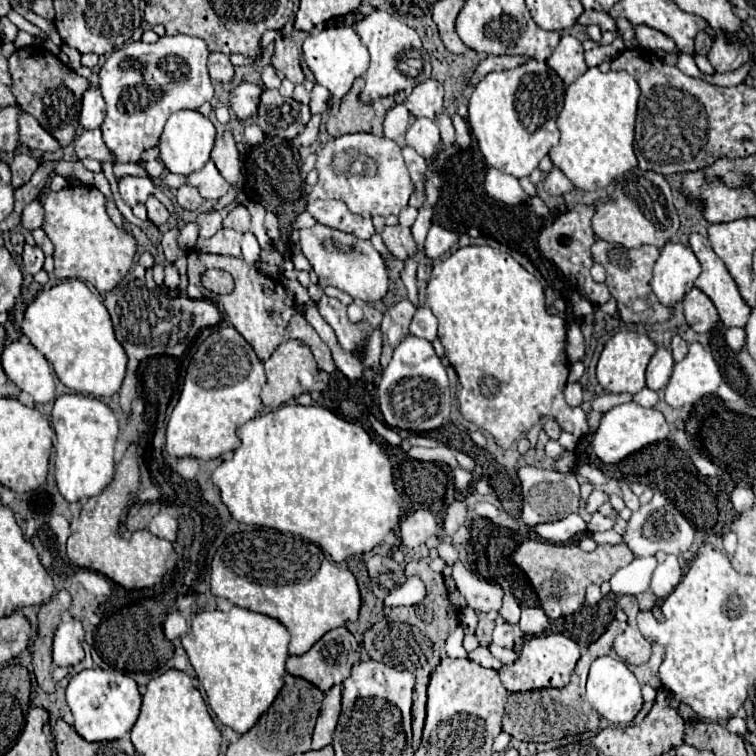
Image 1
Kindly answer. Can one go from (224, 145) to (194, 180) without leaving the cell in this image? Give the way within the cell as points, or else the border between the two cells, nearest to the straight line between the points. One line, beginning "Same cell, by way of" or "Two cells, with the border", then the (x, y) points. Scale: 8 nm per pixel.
Two cells, with the border (210, 160), (213, 161), (213, 163), (217, 166), (217, 169), (221, 172), (221, 175), (232, 185)

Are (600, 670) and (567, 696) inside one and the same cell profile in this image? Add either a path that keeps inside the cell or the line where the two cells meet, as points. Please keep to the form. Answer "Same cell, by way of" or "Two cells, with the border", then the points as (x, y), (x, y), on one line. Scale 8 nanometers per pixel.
Two cells, with the border (601, 718), (597, 710), (587, 701), (586, 680), (590, 666), (595, 659), (605, 655), (616, 656)

